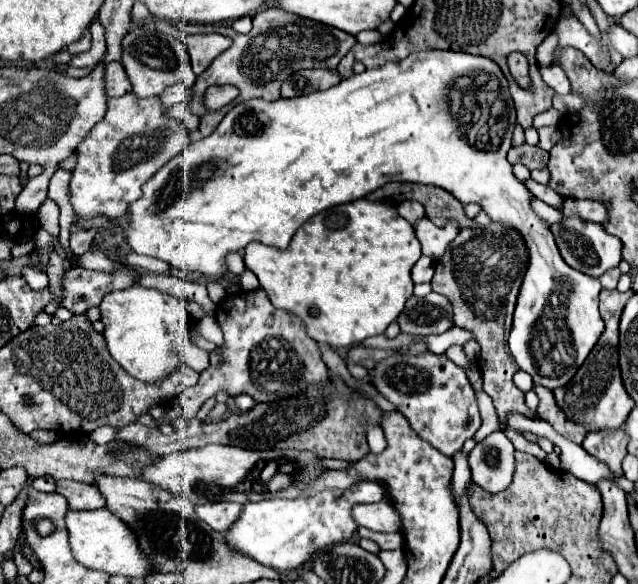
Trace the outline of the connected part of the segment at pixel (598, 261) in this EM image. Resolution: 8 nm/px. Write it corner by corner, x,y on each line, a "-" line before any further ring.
562,216
562,222
550,224
552,234
556,236
556,246
560,248
560,256
564,262
592,278
602,276
606,270
614,268
622,260
622,244
616,236
604,232
602,224
580,220
578,216

